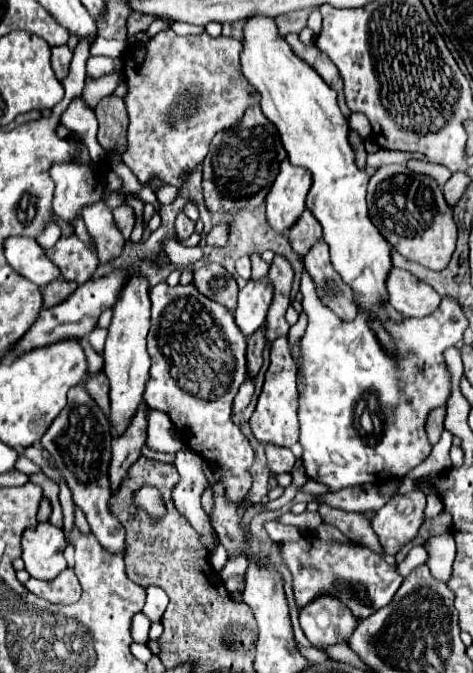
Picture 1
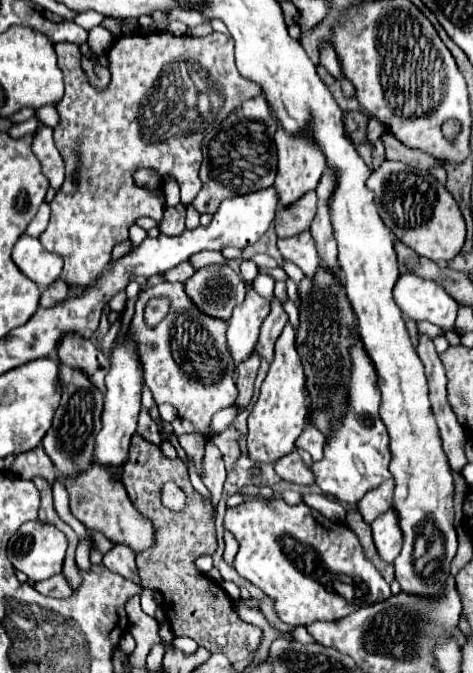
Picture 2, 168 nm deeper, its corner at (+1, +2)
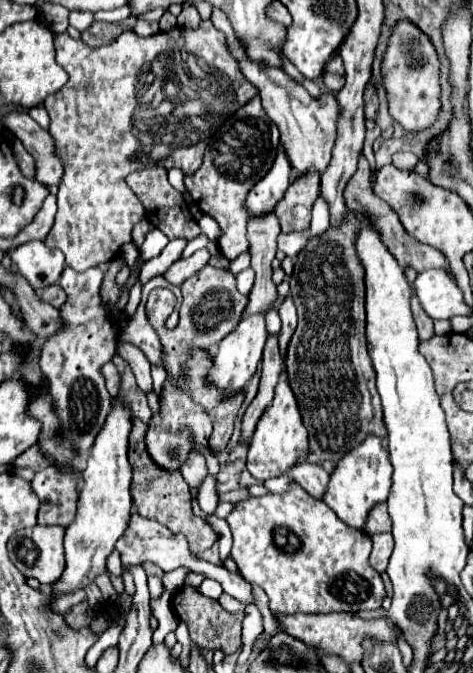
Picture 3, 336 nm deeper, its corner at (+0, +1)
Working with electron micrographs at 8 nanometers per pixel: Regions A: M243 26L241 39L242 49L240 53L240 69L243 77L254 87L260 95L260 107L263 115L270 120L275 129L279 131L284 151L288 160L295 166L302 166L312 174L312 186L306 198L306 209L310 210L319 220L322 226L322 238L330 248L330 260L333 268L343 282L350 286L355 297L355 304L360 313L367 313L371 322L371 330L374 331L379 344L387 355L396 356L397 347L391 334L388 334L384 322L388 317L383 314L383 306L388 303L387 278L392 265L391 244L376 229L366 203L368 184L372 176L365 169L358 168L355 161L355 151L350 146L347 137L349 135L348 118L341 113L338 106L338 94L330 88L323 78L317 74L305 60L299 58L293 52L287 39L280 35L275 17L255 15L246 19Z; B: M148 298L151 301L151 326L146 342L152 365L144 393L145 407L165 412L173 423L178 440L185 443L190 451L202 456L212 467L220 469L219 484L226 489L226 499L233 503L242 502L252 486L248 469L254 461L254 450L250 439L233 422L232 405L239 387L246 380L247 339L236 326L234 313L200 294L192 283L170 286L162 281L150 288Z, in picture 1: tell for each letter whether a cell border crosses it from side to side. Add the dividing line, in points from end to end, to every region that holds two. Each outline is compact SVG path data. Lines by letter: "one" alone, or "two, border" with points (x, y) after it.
A: one
B: one

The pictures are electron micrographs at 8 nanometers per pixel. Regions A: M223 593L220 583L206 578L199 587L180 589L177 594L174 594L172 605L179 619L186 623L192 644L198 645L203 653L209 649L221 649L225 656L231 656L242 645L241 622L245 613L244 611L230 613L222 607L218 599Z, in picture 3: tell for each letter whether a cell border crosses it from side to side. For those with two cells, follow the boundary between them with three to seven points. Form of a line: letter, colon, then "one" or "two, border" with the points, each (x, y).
A: two, border (195, 588), (204, 596), (217, 600)

